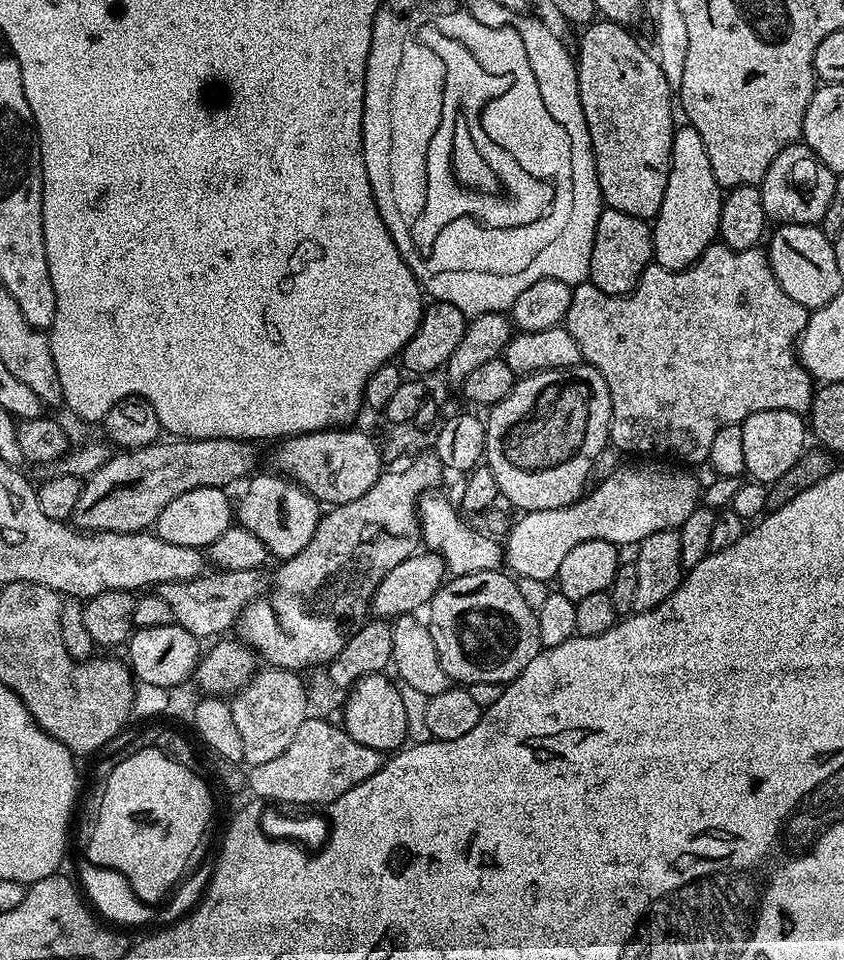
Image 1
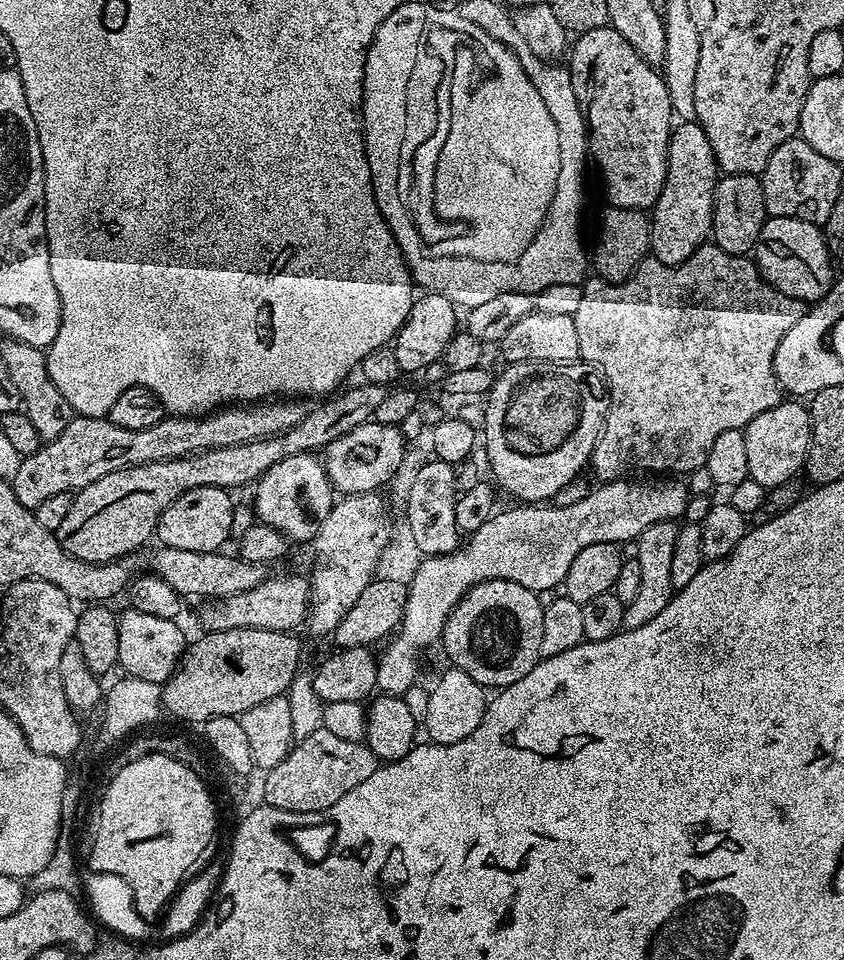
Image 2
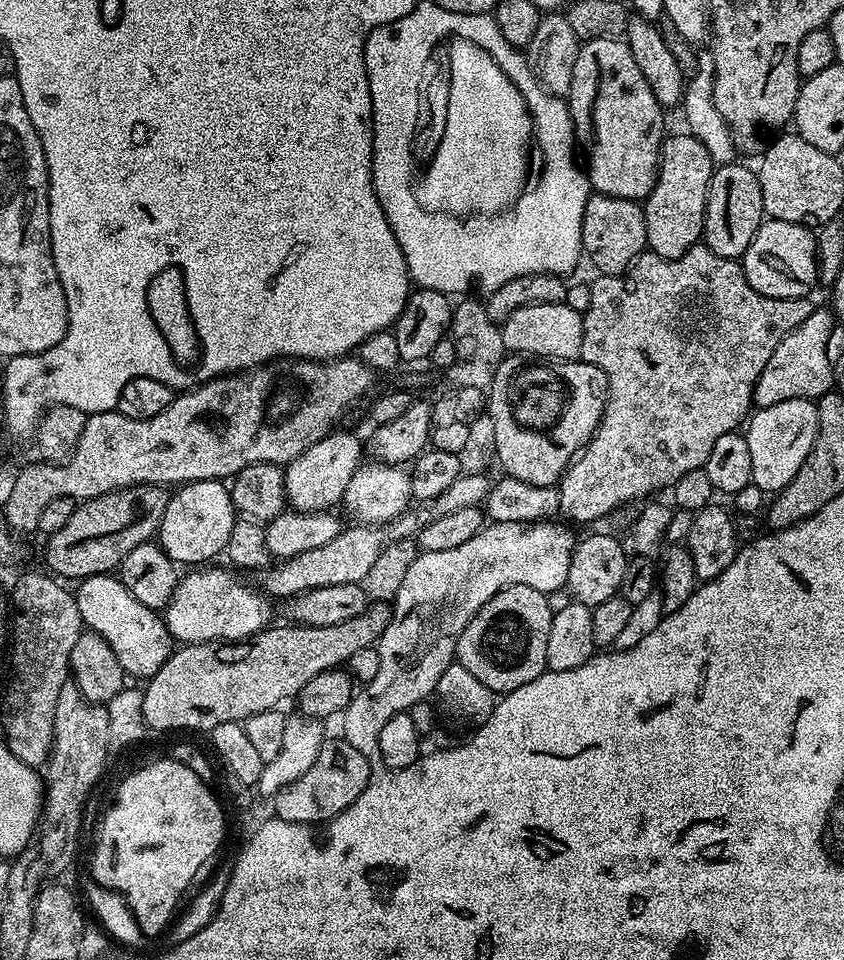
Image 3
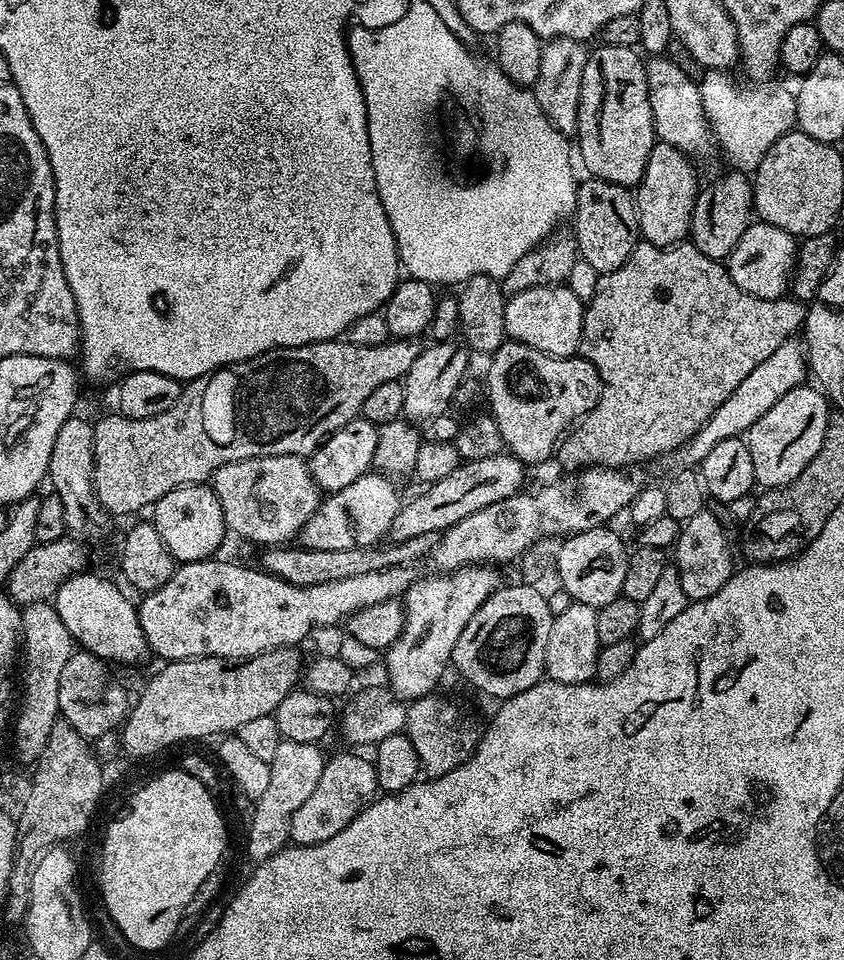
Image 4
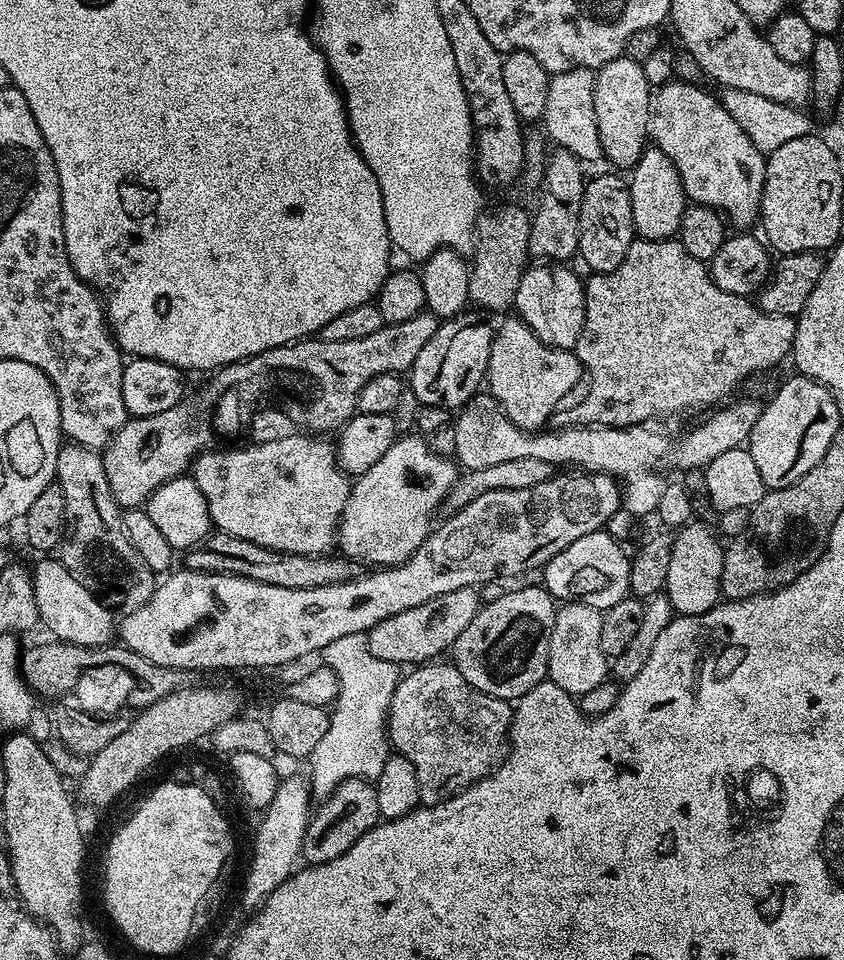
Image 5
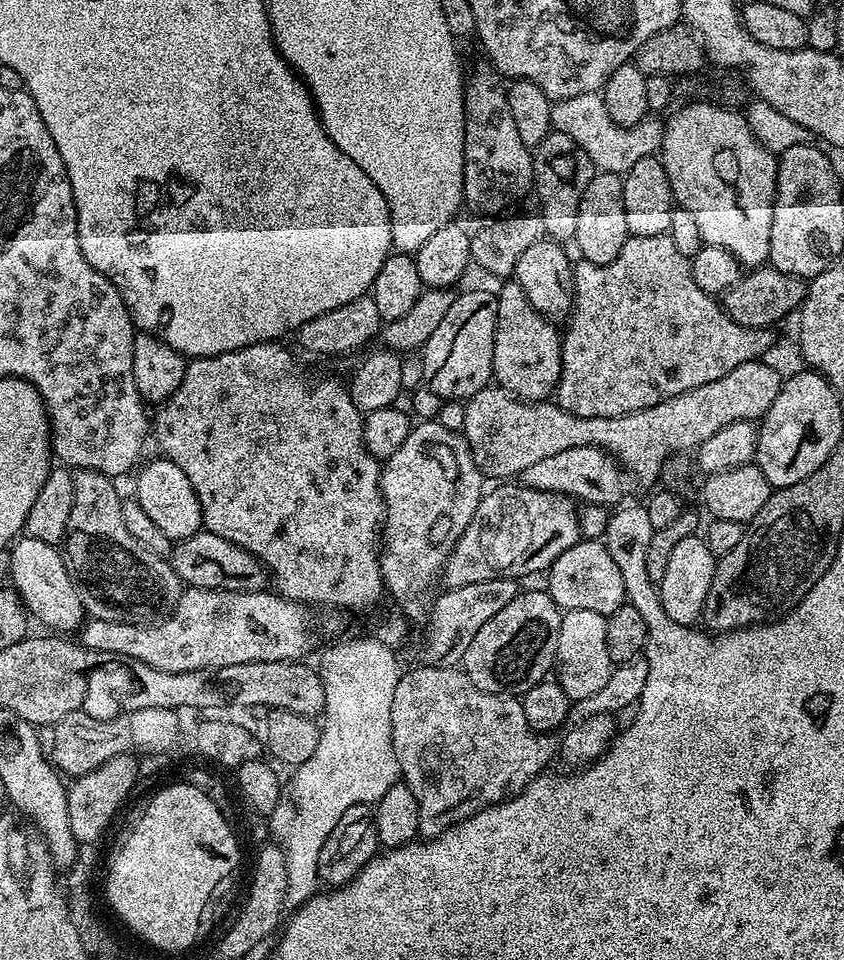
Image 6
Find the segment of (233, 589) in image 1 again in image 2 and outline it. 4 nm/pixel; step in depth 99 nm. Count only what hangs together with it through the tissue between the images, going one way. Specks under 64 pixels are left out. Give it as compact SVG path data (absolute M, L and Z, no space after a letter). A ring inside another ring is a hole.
M269 575L254 590L246 590L237 596L225 596L222 602L212 602L201 614L200 620L209 632L234 630L235 628L257 628L258 630L274 630L275 632L292 632L300 628L308 617L311 590L309 577Z

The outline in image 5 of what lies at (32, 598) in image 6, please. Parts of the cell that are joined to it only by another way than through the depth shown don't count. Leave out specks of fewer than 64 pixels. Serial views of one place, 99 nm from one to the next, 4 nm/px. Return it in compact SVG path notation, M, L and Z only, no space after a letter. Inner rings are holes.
M40 558L31 569L34 598L38 602L40 624L48 627L55 639L65 644L77 644L87 648L103 648L113 643L118 624L111 608L107 608L97 593L86 590L82 582L75 580L56 558Z

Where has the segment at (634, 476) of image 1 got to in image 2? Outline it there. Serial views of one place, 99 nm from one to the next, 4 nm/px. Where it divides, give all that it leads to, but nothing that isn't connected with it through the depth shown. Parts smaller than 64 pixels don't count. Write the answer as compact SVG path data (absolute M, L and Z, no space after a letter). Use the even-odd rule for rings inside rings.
M621 478L619 480L610 480L601 483L600 488L593 490L589 496L584 496L581 500L576 500L572 505L560 504L557 508L548 508L552 506L516 506L520 508L508 508L505 510L497 511L496 515L490 518L490 522L486 522L486 526L482 526L482 530L471 533L470 539L472 540L465 543L463 546L456 549L451 556L430 556L424 558L417 568L417 572L412 576L408 584L408 601L406 602L406 610L404 611L404 619L400 622L400 627L395 633L394 638L387 641L386 647L388 649L383 653L382 651L378 656L378 663L376 669L378 670L378 678L376 679L376 687L381 693L389 696L403 696L406 690L410 690L417 683L416 675L420 672L420 651L423 648L428 648L431 644L439 645L444 635L444 624L448 621L448 615L456 609L458 602L464 599L464 595L475 586L487 580L509 580L510 582L518 582L522 586L526 586L531 592L537 594L545 594L551 588L559 589L564 583L566 574L570 570L570 562L574 562L574 558L578 554L582 554L582 550L586 550L586 546L594 546L595 544L615 544L617 546L623 545L623 540L628 542L635 541L637 536L642 534L642 530L646 530L646 526L654 526L654 522L666 522L667 520L679 521L684 515L686 506L688 505L688 498L690 489L683 484L683 479L680 478Z

